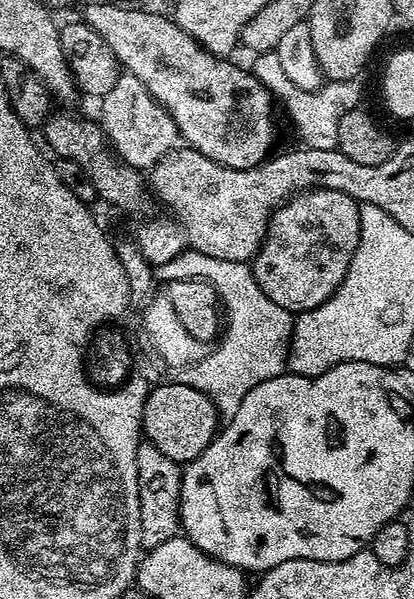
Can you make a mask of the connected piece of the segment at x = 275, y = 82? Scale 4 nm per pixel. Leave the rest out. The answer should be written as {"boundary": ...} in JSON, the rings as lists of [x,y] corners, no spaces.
{"boundary":[[[275,52],[258,53],[249,64],[249,71],[262,85],[265,86],[272,97],[283,104],[292,124],[295,126],[302,141],[300,143],[313,150],[331,150],[337,145],[338,123],[349,112],[360,107],[361,86],[360,81],[332,81],[324,83],[322,87],[313,91],[301,90],[294,85],[289,78],[285,77],[282,63],[278,61]]]}

